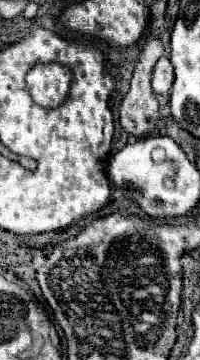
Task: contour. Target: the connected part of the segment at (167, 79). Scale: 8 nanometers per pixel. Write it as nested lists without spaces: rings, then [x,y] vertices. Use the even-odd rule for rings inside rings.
[[[160,57],[158,63],[154,65],[154,73],[152,73],[152,89],[158,95],[166,95],[170,93],[174,83],[174,67],[170,63],[168,57]]]

